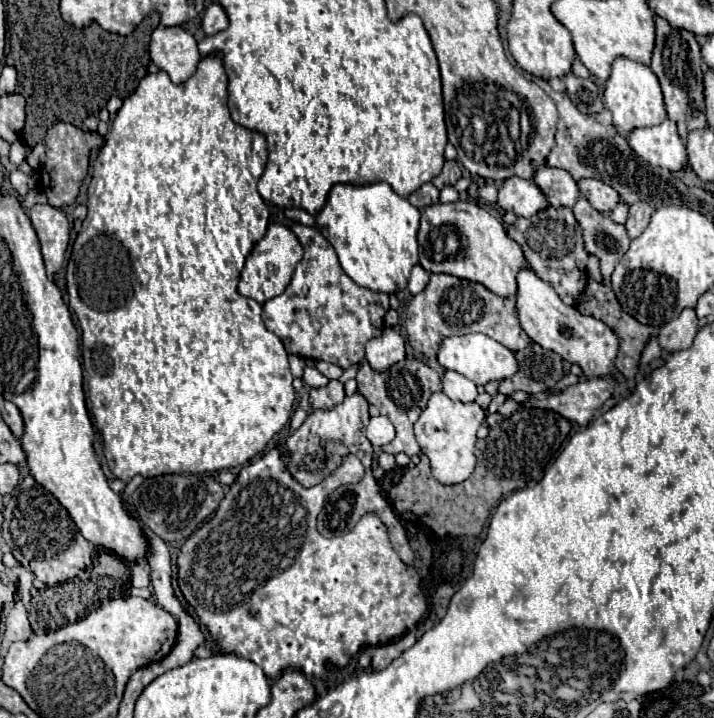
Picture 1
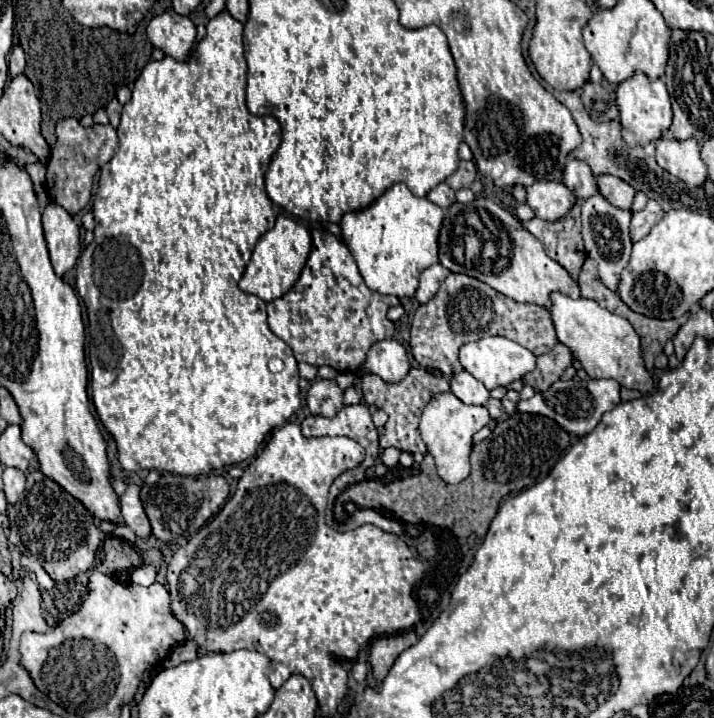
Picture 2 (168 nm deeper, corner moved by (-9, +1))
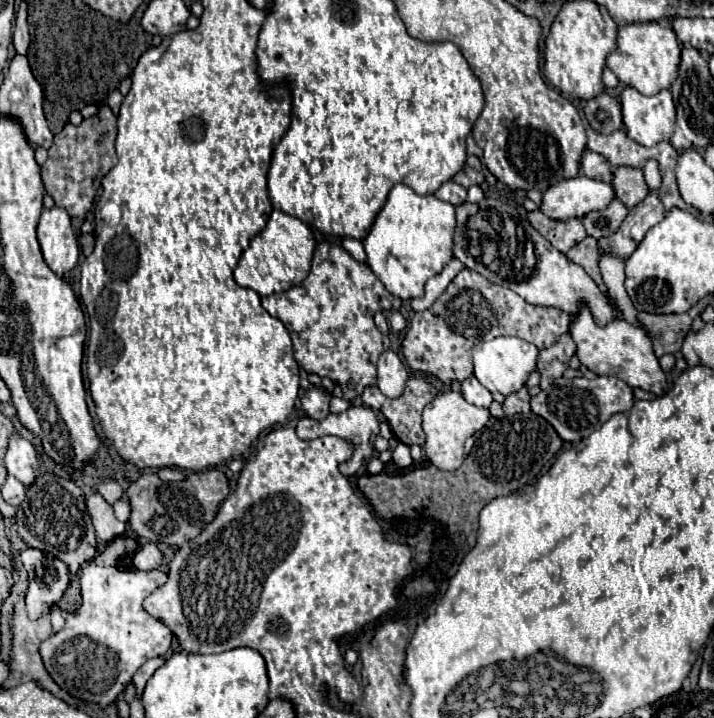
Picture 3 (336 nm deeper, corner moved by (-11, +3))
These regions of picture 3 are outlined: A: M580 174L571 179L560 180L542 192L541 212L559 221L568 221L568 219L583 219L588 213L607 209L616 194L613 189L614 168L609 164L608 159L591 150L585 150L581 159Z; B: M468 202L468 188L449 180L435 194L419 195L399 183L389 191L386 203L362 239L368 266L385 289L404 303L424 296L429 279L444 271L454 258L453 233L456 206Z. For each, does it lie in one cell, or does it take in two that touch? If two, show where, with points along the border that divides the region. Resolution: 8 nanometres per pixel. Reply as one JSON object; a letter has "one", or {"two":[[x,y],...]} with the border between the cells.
{"A":{"two":[[581,172],[590,178],[611,183]]},"B":{"two":[[433,194],[444,200],[455,206]]}}

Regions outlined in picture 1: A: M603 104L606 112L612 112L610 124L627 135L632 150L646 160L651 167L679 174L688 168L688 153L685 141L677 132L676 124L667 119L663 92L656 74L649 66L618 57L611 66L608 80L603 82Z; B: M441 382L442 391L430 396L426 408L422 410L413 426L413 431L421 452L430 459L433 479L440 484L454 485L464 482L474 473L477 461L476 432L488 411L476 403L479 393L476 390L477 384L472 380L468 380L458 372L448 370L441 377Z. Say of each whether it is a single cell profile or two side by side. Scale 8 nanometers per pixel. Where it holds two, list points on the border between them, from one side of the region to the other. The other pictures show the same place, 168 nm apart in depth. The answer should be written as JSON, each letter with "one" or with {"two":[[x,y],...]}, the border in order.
{"A":{"two":[[666,119],[655,125],[638,127],[627,135]]},"B":{"two":[[440,391],[457,401],[475,401]]}}

